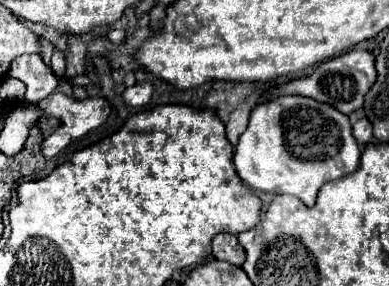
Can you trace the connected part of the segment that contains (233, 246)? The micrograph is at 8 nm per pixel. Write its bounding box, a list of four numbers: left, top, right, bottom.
[211,233,245,267]

